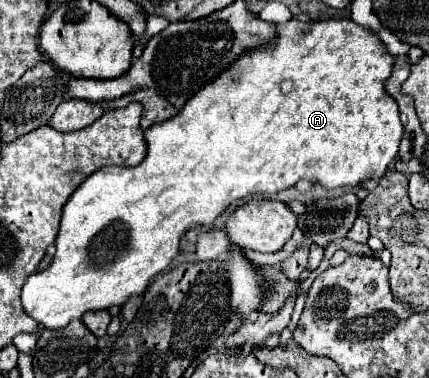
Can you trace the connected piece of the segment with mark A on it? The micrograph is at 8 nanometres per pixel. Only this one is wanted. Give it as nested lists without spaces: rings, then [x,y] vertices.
[[[295,17],[289,19],[287,23],[277,25],[275,39],[271,45],[255,47],[247,53],[241,53],[237,61],[233,61],[225,71],[221,71],[211,83],[205,83],[193,97],[187,99],[183,109],[161,123],[155,123],[145,131],[145,141],[147,141],[147,157],[143,163],[137,167],[103,167],[97,173],[89,175],[69,197],[69,201],[63,207],[63,217],[61,217],[61,229],[55,241],[57,253],[53,257],[53,263],[41,271],[33,273],[21,293],[21,303],[23,309],[39,321],[41,327],[49,329],[61,329],[65,327],[71,319],[79,319],[85,311],[93,309],[109,309],[113,305],[123,305],[131,295],[141,295],[145,293],[147,285],[151,279],[161,273],[171,259],[179,251],[179,239],[181,235],[191,227],[191,225],[211,225],[213,219],[217,219],[229,203],[235,199],[243,199],[253,193],[277,193],[287,187],[293,187],[299,179],[307,179],[311,183],[319,183],[325,189],[335,189],[335,187],[357,187],[363,179],[373,179],[373,177],[383,177],[389,163],[395,159],[399,151],[399,141],[401,141],[401,119],[399,119],[399,107],[395,99],[385,91],[385,81],[391,77],[393,71],[393,55],[387,51],[385,43],[379,39],[379,35],[363,25],[357,25],[351,19],[329,19],[329,21],[297,21]]]

